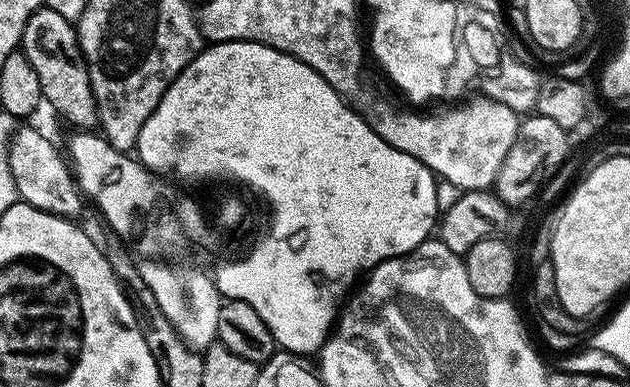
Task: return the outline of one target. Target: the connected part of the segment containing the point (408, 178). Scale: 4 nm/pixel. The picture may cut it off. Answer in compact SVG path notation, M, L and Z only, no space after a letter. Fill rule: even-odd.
M220 41L208 44L200 51L184 67L181 75L177 75L177 79L173 79L173 83L165 91L161 103L157 103L153 115L149 115L149 119L145 119L145 127L141 127L137 146L137 160L139 164L156 174L158 174L157 172L163 173L166 169L172 169L179 177L207 177L210 173L211 176L217 175L222 169L228 169L230 176L239 173L239 181L242 177L257 179L262 183L263 189L267 189L267 193L271 193L271 197L275 197L275 209L279 209L275 237L271 237L271 241L267 241L267 245L263 245L263 249L259 249L259 253L255 253L255 257L251 257L251 261L243 261L243 265L231 265L231 269L216 268L213 280L220 298L249 303L249 307L253 307L253 311L257 311L257 315L261 315L261 319L265 319L265 327L269 327L269 331L274 335L276 346L291 355L318 354L322 350L323 344L327 342L341 312L341 306L348 294L352 292L356 282L368 271L375 268L377 259L386 259L392 256L396 252L395 245L414 247L428 240L436 228L437 218L441 213L439 193L435 190L436 174L426 169L413 155L405 155L401 151L397 151L397 147L385 143L385 139L381 139L381 135L373 132L358 112L339 96L339 92L329 83L325 83L325 79L321 79L321 75L317 75L317 71L313 71L313 67L301 63L297 58L291 57L287 53L282 53L256 41Z

